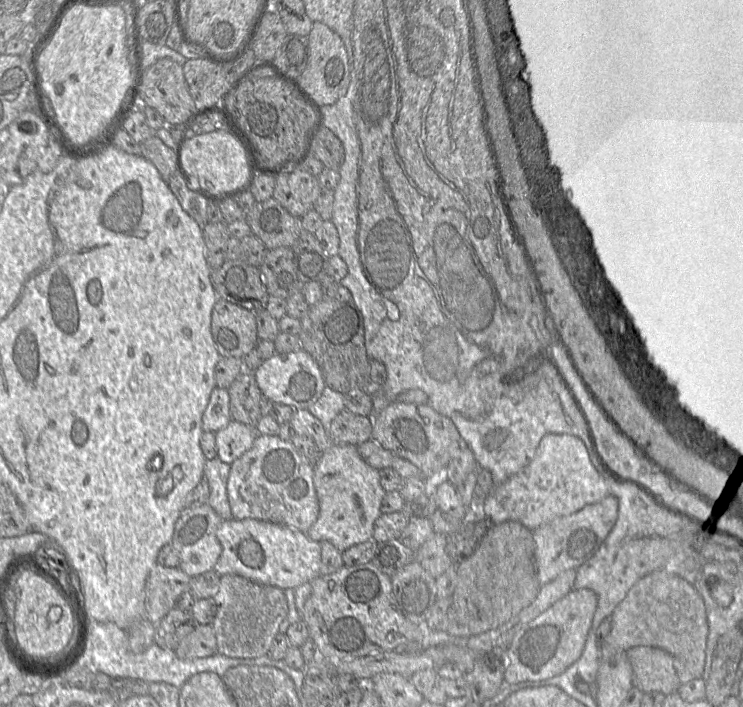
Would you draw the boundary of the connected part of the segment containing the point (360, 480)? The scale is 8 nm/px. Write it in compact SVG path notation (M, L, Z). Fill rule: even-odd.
M333 444L322 452L314 467L313 482L319 502L319 515L307 531L310 539L328 541L341 552L373 539L374 524L382 514L381 504L386 491L380 484L379 470L362 459L357 446Z

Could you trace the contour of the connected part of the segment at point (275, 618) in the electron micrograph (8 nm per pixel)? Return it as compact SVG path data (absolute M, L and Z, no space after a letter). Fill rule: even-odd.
M222 575L219 589L211 600L215 605L211 626L216 636L217 653L230 658L268 655L280 625L288 614L288 603L283 590L239 575Z

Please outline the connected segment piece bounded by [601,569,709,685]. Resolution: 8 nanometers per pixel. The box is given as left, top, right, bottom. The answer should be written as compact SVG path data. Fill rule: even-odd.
M664 569L651 572L629 590L610 619L610 633L601 644L601 661L637 646L658 647L673 656L681 685L702 677L709 627L704 601L688 580Z

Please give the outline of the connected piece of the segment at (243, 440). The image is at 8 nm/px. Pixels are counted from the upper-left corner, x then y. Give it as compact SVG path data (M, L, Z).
M231 419L227 426L215 433L217 457L231 465L252 447L257 435L255 428Z

